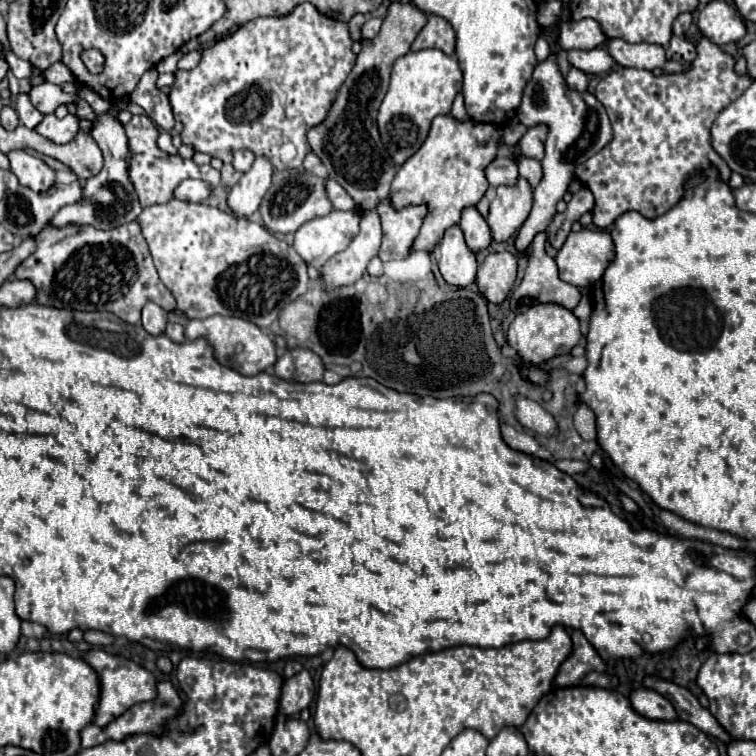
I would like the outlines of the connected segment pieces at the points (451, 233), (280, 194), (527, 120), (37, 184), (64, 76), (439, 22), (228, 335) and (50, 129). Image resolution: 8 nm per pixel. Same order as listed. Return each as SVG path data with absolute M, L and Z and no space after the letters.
M453 225L445 231L439 245L439 271L449 285L467 287L475 281L477 261L465 245L459 225Z
M309 171L299 173L295 177L283 177L279 173L273 179L271 189L263 197L263 203L261 203L261 209L259 209L263 225L273 233L285 235L285 233L295 233L303 223L307 223L307 221L311 221L315 217L329 215L333 211L333 205L331 205L329 197L327 197L327 191L323 189L323 181L325 181L323 177L313 175Z
M549 55L547 61L535 67L523 91L523 101L517 109L517 117L527 127L533 127L537 123L545 123L549 127L549 135L545 141L545 159L541 161L543 179L533 189L533 209L527 221L519 227L519 233L515 237L515 249L523 257L527 255L527 249L531 247L535 233L543 233L549 229L551 217L555 215L555 205L563 199L569 183L575 177L575 167L581 161L587 161L589 157L599 153L599 149L603 149L605 145L609 145L613 137L613 129L611 129L607 111L591 93L577 93L567 87L553 55Z
M11 151L7 157L11 161L11 171L17 175L21 185L41 193L55 185L55 171L43 159L25 151Z
M63 63L51 65L51 67L45 71L45 77L47 77L49 83L55 83L55 85L63 85L63 83L69 83L69 81L73 83L73 81L75 81L71 69L67 69L67 65L63 65Z
M429 15L427 17L427 25L421 29L421 33L417 35L411 49L419 51L419 49L431 49L431 47L441 49L447 55L451 55L455 51L455 31L439 15Z
M211 315L207 319L191 319L185 327L187 339L207 339L207 343L213 347L215 359L235 371L241 371L243 375L257 375L265 371L267 367L275 365L277 353L275 343L269 335L265 335L255 323L237 319L237 317L223 317L223 315Z
M45 115L45 119L35 127L35 131L53 143L67 143L73 141L79 133L79 119L77 115L67 115L63 119L57 119L55 115Z

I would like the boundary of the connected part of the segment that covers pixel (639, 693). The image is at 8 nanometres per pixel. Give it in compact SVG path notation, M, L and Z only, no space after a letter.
M637 689L629 695L631 705L639 715L655 721L671 721L671 703L651 689Z

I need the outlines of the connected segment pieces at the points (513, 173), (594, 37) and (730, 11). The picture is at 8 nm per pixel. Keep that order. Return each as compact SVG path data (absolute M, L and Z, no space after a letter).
M509 155L495 157L485 169L485 177L487 177L489 185L493 185L493 187L497 187L497 185L513 185L517 181L517 177L519 177L517 163Z
M581 19L581 21L567 21L559 25L557 33L557 45L563 51L569 49L595 49L605 41L605 35L597 21L593 19Z
M711 1L699 13L697 27L715 45L735 43L745 35L743 17L725 1Z

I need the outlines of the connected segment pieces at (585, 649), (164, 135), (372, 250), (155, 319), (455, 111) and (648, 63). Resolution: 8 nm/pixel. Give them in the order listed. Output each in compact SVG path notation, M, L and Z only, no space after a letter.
M573 631L571 639L573 639L573 653L559 667L559 673L555 677L557 687L579 685L579 679L583 679L589 671L607 669L607 663L599 657L595 647L583 637L581 631Z
M161 131L157 139L158 147L169 155L178 155L177 148L172 144L172 138L168 132Z
M363 211L359 233L353 237L349 247L339 255L331 257L319 273L325 279L325 289L339 285L353 285L365 275L367 263L377 255L381 245L381 221L377 211Z
M147 303L143 307L143 327L145 327L145 331L151 333L151 335L161 335L165 331L165 325L167 325L165 311L155 303Z
M459 93L453 101L453 109L451 109L451 117L457 119L457 121L467 121L467 113L465 113L465 107L463 107L463 95Z
M609 39L607 51L623 67L635 67L647 71L661 69L663 73L687 73L687 69L691 69L691 63L687 61L665 59L665 49L661 45L651 45L651 43L633 45L623 39Z

